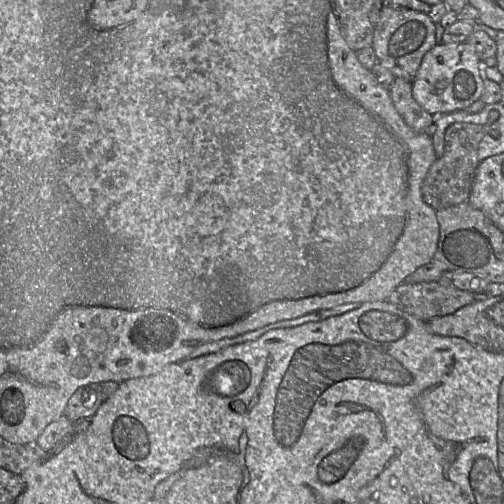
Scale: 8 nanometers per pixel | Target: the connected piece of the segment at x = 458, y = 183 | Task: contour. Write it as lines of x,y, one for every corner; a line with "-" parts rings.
455,123
445,132
444,154
430,167
422,184
425,203
438,211
468,201
479,165
478,147
484,137
483,127
470,123

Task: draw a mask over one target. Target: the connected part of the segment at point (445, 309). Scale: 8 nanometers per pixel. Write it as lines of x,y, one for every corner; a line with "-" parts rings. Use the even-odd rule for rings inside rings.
438,281
400,284
389,296
388,300
401,310
428,323
435,317
453,314
460,308
475,301
474,294
451,286
443,286

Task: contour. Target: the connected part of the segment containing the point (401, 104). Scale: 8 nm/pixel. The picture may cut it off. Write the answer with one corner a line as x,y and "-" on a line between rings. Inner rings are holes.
396,77
389,90
393,104
405,123
414,131
428,133
432,137
436,117
426,112
414,99
412,82

